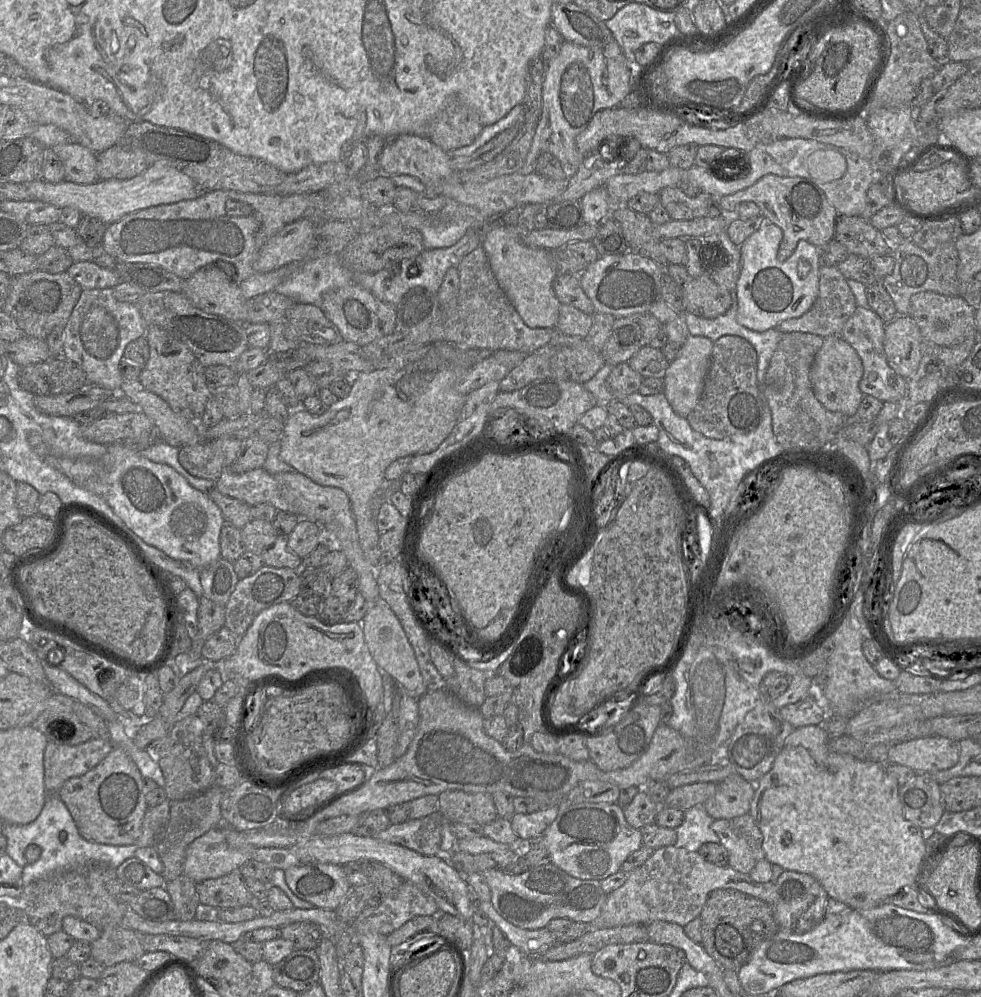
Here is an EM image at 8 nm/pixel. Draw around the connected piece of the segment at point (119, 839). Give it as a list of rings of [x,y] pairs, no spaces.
[[[113,747],[108,755],[87,773],[68,779],[58,796],[68,808],[80,835],[87,841],[123,846],[135,844],[141,835],[143,818],[148,808],[144,795],[144,778],[134,761],[120,747]]]

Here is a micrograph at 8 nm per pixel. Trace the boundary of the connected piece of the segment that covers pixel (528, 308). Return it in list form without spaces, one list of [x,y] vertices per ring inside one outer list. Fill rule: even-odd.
[[[503,226],[490,230],[482,240],[491,270],[506,297],[530,328],[552,328],[558,320],[561,303],[553,290],[557,265],[551,250],[532,248],[521,241],[521,236],[532,229],[525,226]]]

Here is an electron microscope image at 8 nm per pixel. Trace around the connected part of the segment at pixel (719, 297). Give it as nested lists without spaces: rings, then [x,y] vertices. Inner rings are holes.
[[[708,274],[691,278],[682,287],[683,309],[695,316],[715,319],[731,307],[731,294]]]

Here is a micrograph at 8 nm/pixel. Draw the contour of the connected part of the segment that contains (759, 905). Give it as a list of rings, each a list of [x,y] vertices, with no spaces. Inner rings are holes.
[[[733,889],[712,891],[707,897],[699,918],[701,946],[723,970],[737,971],[763,941],[777,932],[770,905]]]

